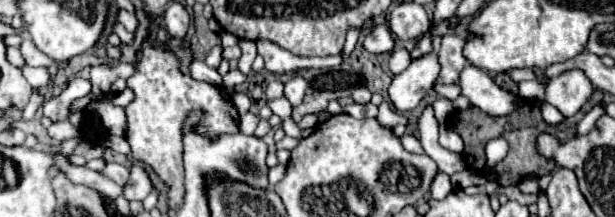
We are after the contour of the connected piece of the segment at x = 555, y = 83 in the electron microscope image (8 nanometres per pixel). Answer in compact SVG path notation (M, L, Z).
M570 70L558 78L550 78L550 84L546 86L546 102L556 106L566 118L570 118L584 106L592 92L594 88L590 80L586 80L586 74Z

